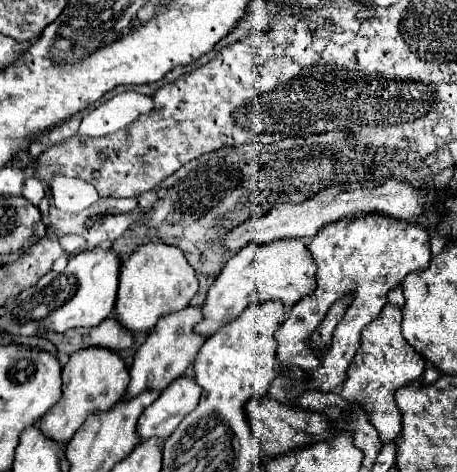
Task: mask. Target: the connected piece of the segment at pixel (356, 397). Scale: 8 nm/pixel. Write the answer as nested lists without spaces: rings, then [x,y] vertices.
[[[385,304],[379,318],[369,322],[361,332],[361,346],[347,370],[347,380],[341,388],[345,400],[359,402],[377,428],[383,442],[391,442],[401,432],[401,410],[395,404],[395,392],[407,382],[421,378],[425,372],[425,358],[417,354],[401,334],[401,308]]]

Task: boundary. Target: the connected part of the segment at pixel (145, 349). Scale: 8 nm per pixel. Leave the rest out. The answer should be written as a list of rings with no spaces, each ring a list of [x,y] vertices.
[[[187,306],[183,312],[179,310],[177,314],[167,314],[165,318],[159,318],[157,326],[149,332],[147,340],[135,352],[135,360],[129,370],[131,382],[125,392],[125,398],[133,398],[133,396],[141,394],[145,388],[165,390],[169,386],[169,382],[173,382],[185,374],[187,366],[193,364],[199,348],[205,342],[205,338],[201,338],[195,332],[195,326],[197,326],[197,322],[201,322],[201,318],[203,318],[201,306]]]

